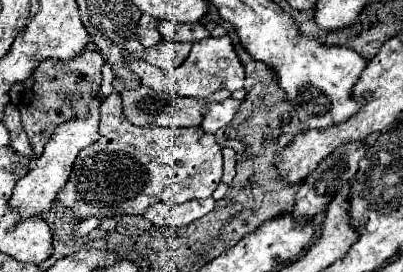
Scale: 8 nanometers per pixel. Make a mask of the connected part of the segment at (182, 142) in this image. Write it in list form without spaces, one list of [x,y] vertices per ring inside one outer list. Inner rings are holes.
[[[112,93],[102,101],[100,113],[100,141],[78,153],[72,175],[58,193],[62,205],[70,209],[76,219],[144,215],[144,209],[154,203],[162,201],[174,205],[190,199],[206,199],[218,187],[222,177],[222,151],[214,135],[200,127],[134,127],[122,115],[118,93]],[[142,151],[146,151],[146,155],[142,155]],[[90,201],[94,203],[94,215],[90,215]]]

